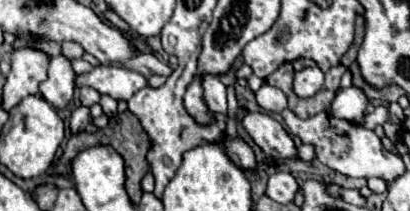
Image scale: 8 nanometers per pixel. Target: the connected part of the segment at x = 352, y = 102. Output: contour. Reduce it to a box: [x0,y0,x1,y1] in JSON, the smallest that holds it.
[331,87,367,123]

